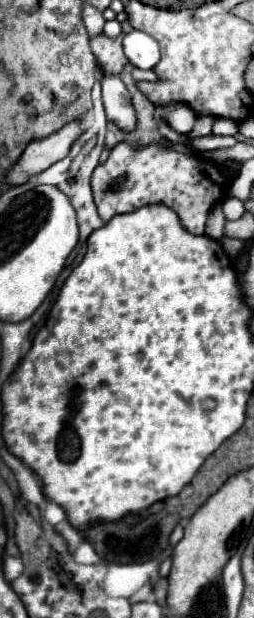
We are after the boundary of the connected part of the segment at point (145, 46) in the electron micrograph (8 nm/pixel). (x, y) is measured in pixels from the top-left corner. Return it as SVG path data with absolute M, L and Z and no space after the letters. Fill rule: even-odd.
M131 30L131 32L123 34L123 52L125 52L127 60L137 68L151 70L159 62L157 40L139 30Z

